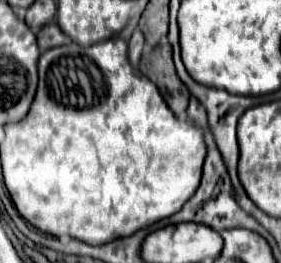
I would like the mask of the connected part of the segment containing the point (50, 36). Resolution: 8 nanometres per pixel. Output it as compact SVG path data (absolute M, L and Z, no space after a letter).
M49 22L45 24L39 34L37 34L37 42L39 42L39 48L41 52L53 48L53 46L61 46L61 44L69 44L69 38L61 32L61 28L55 24L55 22Z

